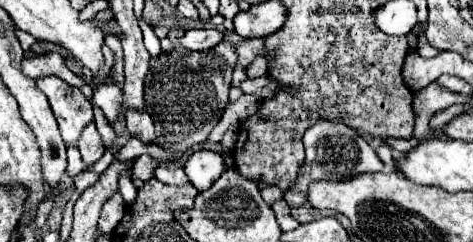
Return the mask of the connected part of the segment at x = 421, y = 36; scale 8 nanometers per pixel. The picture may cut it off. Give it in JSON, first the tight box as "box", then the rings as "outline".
{"box":[417,30,441,58],"outline":[[[421,30],[418,35],[417,35],[417,39],[418,39],[418,50],[417,52],[419,53],[419,55],[421,55],[422,57],[425,58],[431,58],[434,57],[435,55],[438,55],[441,51],[433,48],[431,45],[429,45],[429,43],[426,41],[425,38],[425,30]]]}

